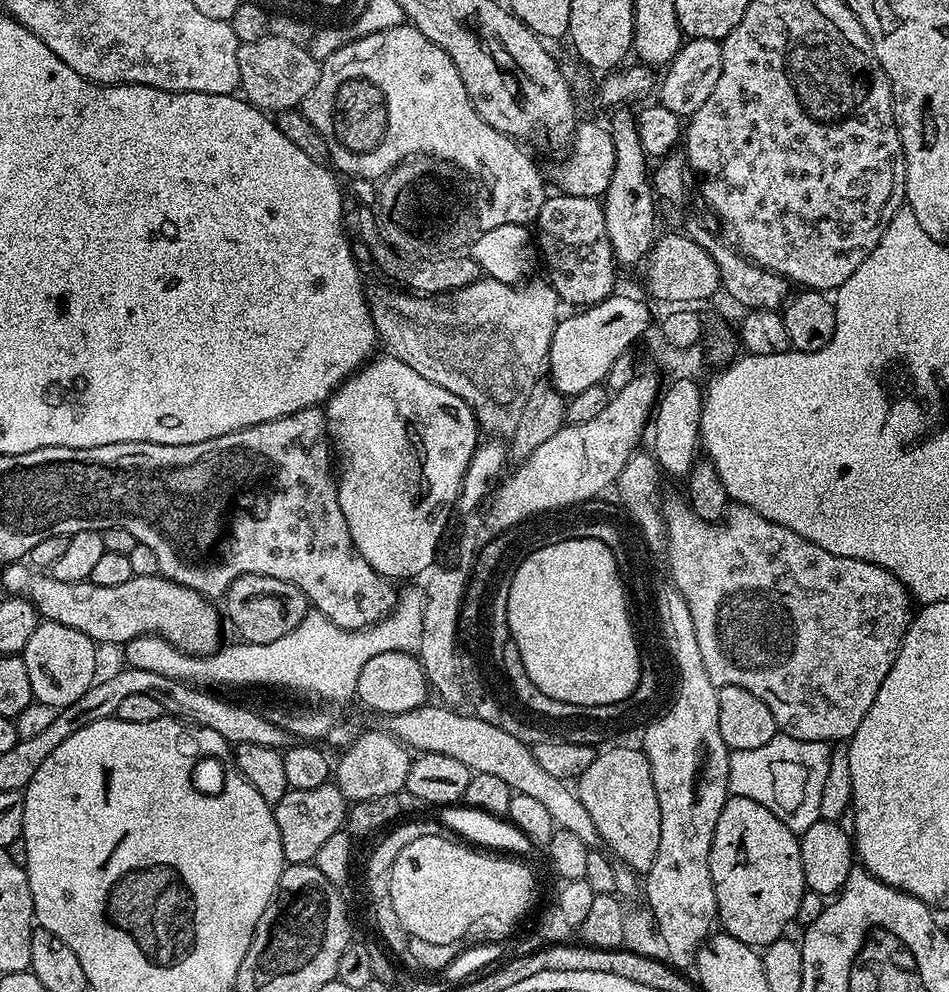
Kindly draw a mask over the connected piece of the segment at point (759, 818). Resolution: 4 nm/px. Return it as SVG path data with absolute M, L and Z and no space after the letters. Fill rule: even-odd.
M729 795L728 801L722 806L722 814L718 814L718 826L714 826L714 842L710 846L710 874L714 882L714 894L716 895L716 911L719 923L724 923L723 931L744 942L751 948L763 950L774 941L781 939L784 932L791 925L798 914L798 902L802 902L806 891L804 875L802 874L802 858L800 857L800 841L797 833L787 828L762 802L754 802L754 798L742 798L741 796Z

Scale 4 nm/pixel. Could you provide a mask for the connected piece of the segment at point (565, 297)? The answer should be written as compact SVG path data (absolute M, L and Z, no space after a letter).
M563 194L549 195L542 210L538 210L538 218L534 221L534 239L538 245L542 264L548 267L547 279L553 290L565 305L587 306L597 304L613 295L616 284L618 265L612 253L612 243L606 230L606 214L603 203L595 196L566 196Z

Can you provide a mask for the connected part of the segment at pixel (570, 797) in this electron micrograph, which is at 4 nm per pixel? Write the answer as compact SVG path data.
M426 702L412 712L384 716L382 728L409 750L446 754L446 758L458 758L458 762L462 762L462 766L474 774L495 774L502 778L502 782L506 782L506 786L512 788L513 793L521 792L542 802L557 828L565 828L570 830L570 834L582 838L588 849L600 850L605 847L604 839L598 834L598 826L594 826L594 818L590 818L580 797L565 781L554 778L554 774L546 774L546 770L538 766L529 745L500 729L498 725L491 725L475 714L463 716L462 712L436 702Z

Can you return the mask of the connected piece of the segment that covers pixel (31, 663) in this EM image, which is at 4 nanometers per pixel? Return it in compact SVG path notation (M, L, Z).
M53 620L40 623L34 634L30 634L30 642L26 642L22 653L26 674L30 674L33 701L57 710L70 706L70 702L78 702L97 679L96 648L97 641L82 630L74 630L74 626L62 626Z

